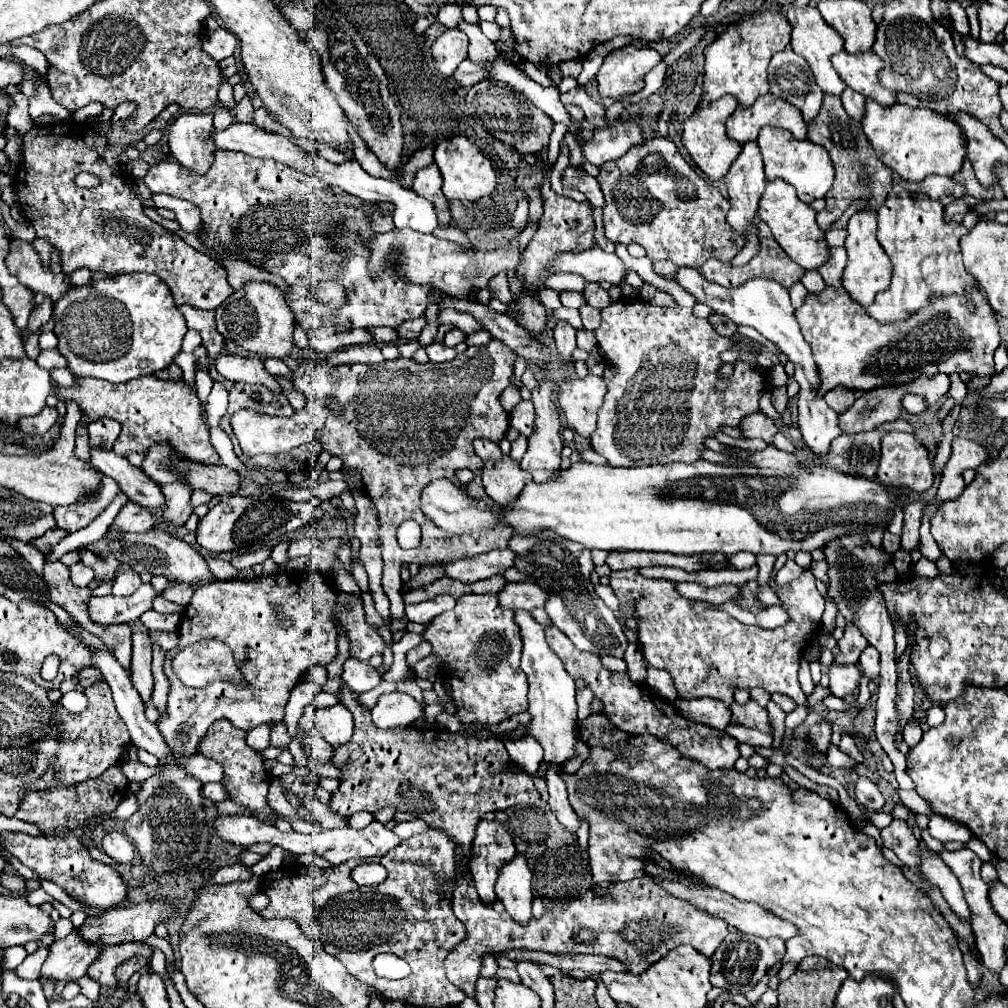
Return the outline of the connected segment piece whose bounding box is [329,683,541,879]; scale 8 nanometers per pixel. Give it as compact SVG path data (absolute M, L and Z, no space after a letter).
M341 683L340 690L337 694L339 703L344 705L353 715L354 719L354 731L351 741L347 745L341 747L341 761L333 761L335 767L341 769L341 785L337 789L337 801L331 801L329 807L335 811L335 813L341 813L343 816L351 816L357 811L369 811L369 813L377 813L379 809L383 807L395 807L397 811L409 811L413 813L417 819L423 819L429 827L433 829L443 829L443 833L447 833L453 841L457 841L459 849L461 849L461 879L469 879L471 873L467 873L467 853L471 853L471 841L475 837L475 825L479 823L479 819L485 815L485 813L491 813L491 811L501 811L501 809L507 809L507 807L513 807L513 805L533 805L541 795L539 791L535 789L531 777L519 769L515 769L513 765L513 771L511 771L511 759L509 759L509 753L503 745L503 741L497 741L497 739L487 739L487 741L481 741L477 737L461 737L461 735L451 735L449 731L445 729L437 729L437 727L431 727L431 729L417 729L417 727L399 727L399 729L377 729L371 721L371 709L367 705L360 703L358 694L350 690L344 683Z

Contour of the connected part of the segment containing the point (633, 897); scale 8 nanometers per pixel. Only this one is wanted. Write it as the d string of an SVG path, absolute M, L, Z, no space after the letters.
M649 877L641 879L631 879L623 883L613 883L611 887L595 887L589 889L579 899L575 899L569 909L557 909L557 911L545 911L543 917L531 917L527 923L519 923L511 919L507 913L497 913L493 911L491 905L483 905L479 901L479 895L475 893L475 887L471 881L459 883L453 891L453 909L455 917L465 923L467 927L467 937L455 949L449 953L444 961L445 973L447 979L463 989L469 997L475 995L475 981L479 977L479 969L483 965L481 957L485 953L497 953L503 949L539 949L539 951L551 951L551 953L599 953L599 955L611 955L621 959L631 973L643 973L651 967L653 961L661 959L671 947L689 943L703 955L711 957L719 943L727 937L727 923L721 919L713 919L711 915L707 917L703 911L695 913L689 903L683 903L669 895L665 889L661 889L657 883L653 883Z

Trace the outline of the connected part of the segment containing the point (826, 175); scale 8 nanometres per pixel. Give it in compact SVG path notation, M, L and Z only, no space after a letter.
M763 127L757 137L757 143L761 147L767 181L773 181L773 179L787 181L789 185L793 185L797 189L797 197L803 203L811 203L813 199L827 195L827 191L833 185L835 173L833 173L831 159L821 145L815 145L809 139L799 141L799 139L791 137L791 133L787 133L787 129L775 129L775 127Z

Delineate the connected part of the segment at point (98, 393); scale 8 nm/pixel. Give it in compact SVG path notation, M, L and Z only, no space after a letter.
M139 377L123 385L99 379L79 379L77 387L55 387L57 399L77 401L87 415L87 423L99 417L111 417L121 423L121 435L115 441L115 453L127 455L129 451L145 453L149 445L167 441L181 455L199 463L219 463L219 453L209 441L209 431L203 421L201 401L185 381L161 381L157 377Z

